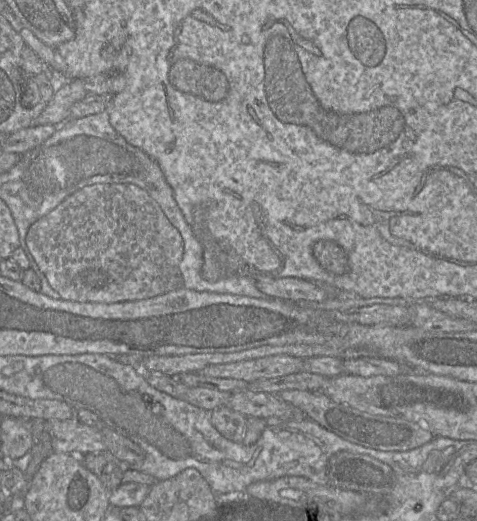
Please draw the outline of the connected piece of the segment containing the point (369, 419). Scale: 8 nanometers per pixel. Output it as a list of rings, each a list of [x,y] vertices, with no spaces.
[[[284,390],[278,397],[300,409],[311,419],[341,438],[380,451],[404,452],[429,443],[435,437],[415,422],[401,417],[386,417],[360,411],[349,405],[330,399],[322,391]]]

